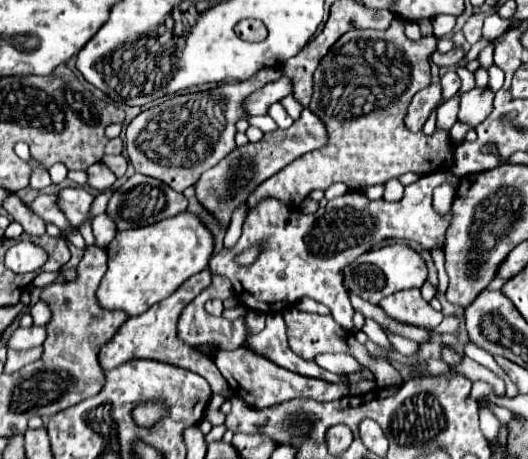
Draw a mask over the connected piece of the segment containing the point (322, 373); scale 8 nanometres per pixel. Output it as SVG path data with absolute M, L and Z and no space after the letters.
M268 313L266 327L259 333L249 336L245 344L253 348L255 352L263 354L271 362L275 362L281 368L287 368L291 372L297 372L301 376L319 378L325 382L343 382L341 376L317 366L313 360L299 358L287 344L286 324L282 313Z

